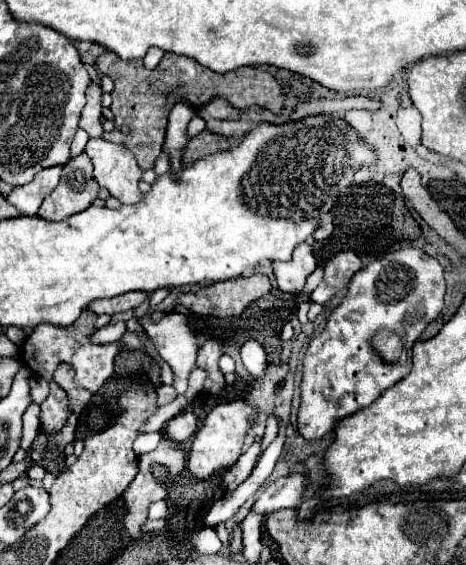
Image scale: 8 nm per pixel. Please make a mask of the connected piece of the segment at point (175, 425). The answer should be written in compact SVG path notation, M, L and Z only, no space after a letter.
M184 412L172 418L166 426L166 436L178 444L186 442L196 432L196 416L192 412Z

